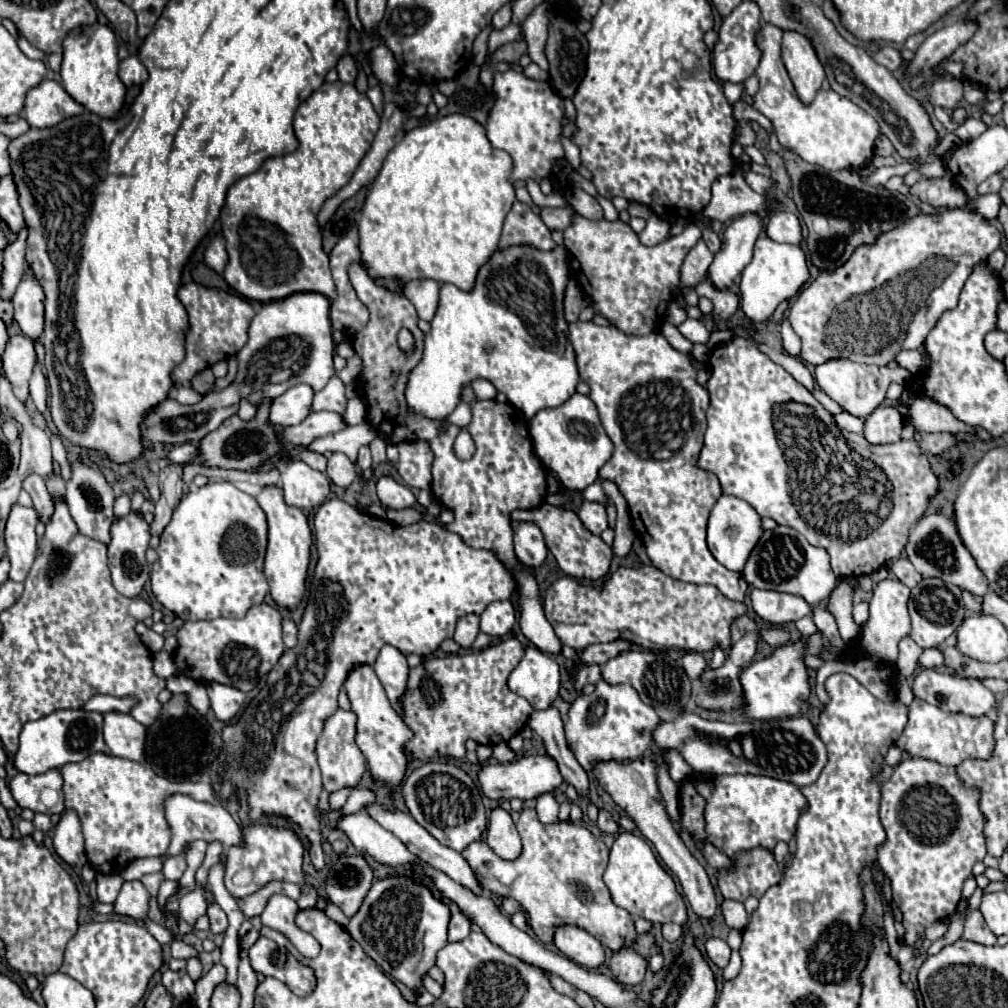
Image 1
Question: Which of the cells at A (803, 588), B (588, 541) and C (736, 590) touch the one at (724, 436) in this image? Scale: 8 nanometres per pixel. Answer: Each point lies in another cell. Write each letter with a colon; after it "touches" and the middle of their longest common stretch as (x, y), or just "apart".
A: touches (813, 546)
B: apart
C: touches (703, 444)

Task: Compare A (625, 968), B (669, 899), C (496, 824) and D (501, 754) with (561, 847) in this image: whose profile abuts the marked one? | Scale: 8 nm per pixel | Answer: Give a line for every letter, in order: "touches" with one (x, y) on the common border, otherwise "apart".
A: touches (621, 947)
B: touches (609, 891)
C: touches (500, 856)
D: apart

